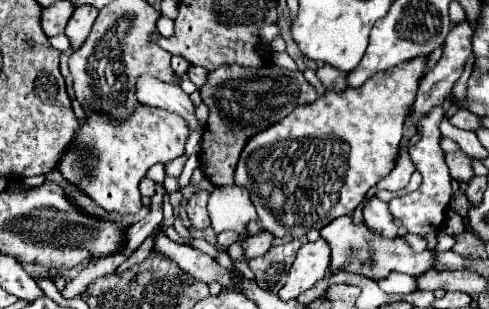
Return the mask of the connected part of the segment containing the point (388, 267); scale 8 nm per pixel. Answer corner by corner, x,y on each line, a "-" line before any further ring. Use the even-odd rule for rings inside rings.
340,216
338,220
332,220
326,228
320,230
320,238
330,242
328,274
338,274
340,270
344,270
344,272
358,274
358,276
364,276
364,278
370,278
370,280
388,278
388,274
392,274
392,272
418,276
418,274
430,270
432,262
434,262
434,254
430,250
414,254
412,248
404,242
404,238
396,236
396,238
386,240
384,236
378,236
374,230
370,230
366,222
356,224
352,220
352,216
-
364,260
372,260
372,264
366,266
366,264
362,264

